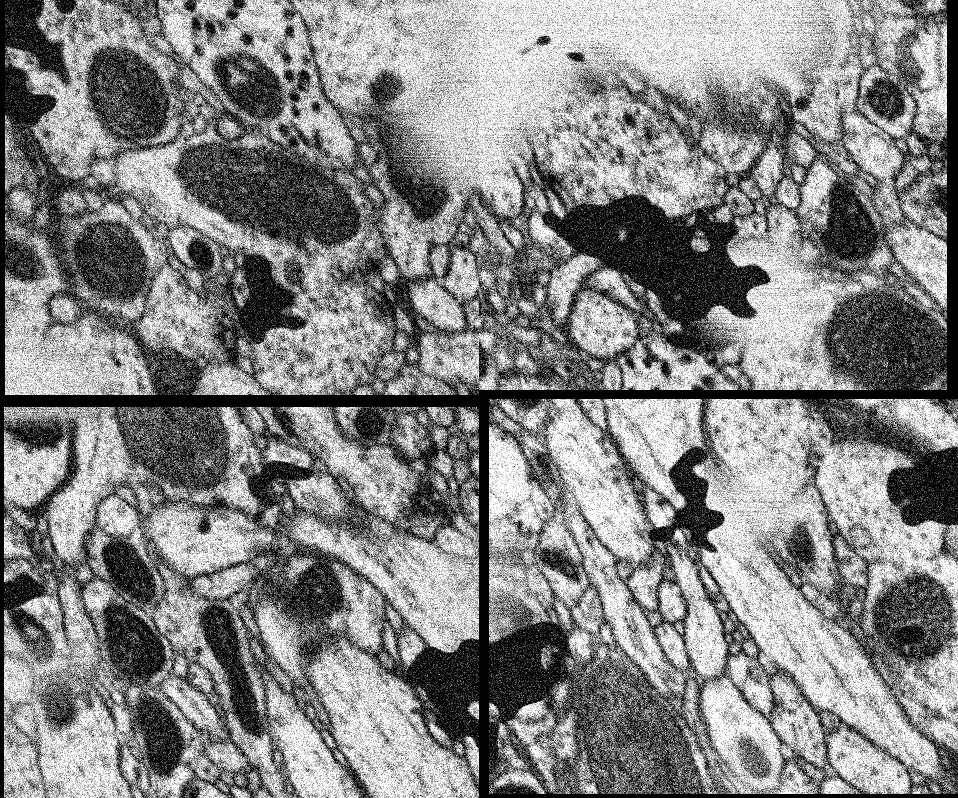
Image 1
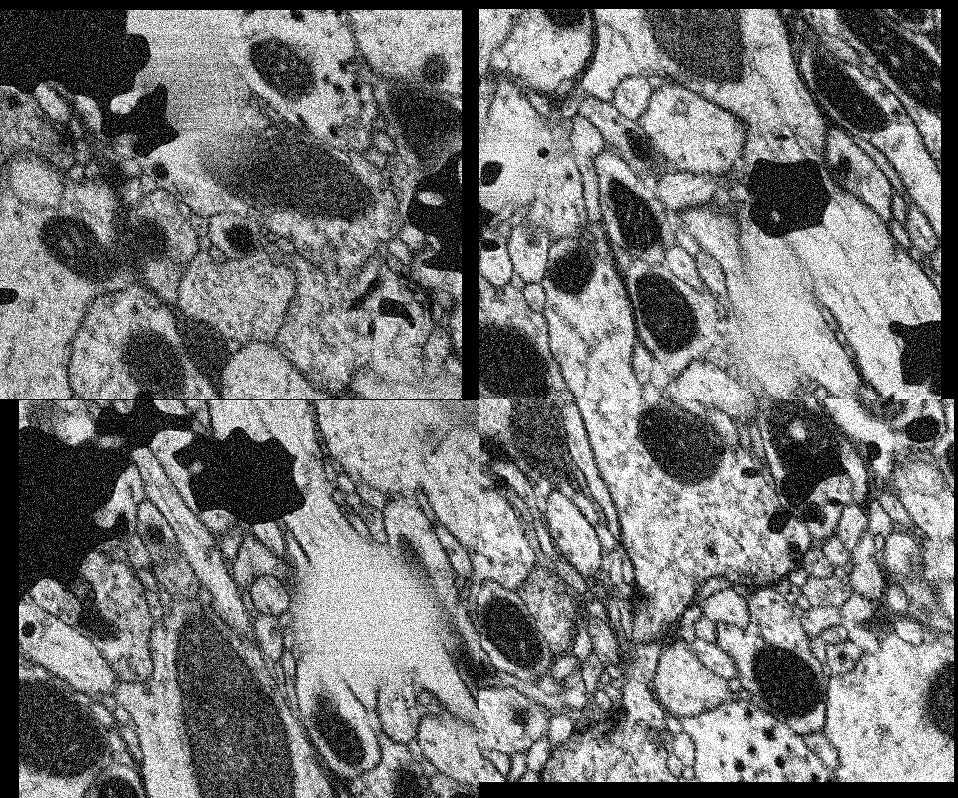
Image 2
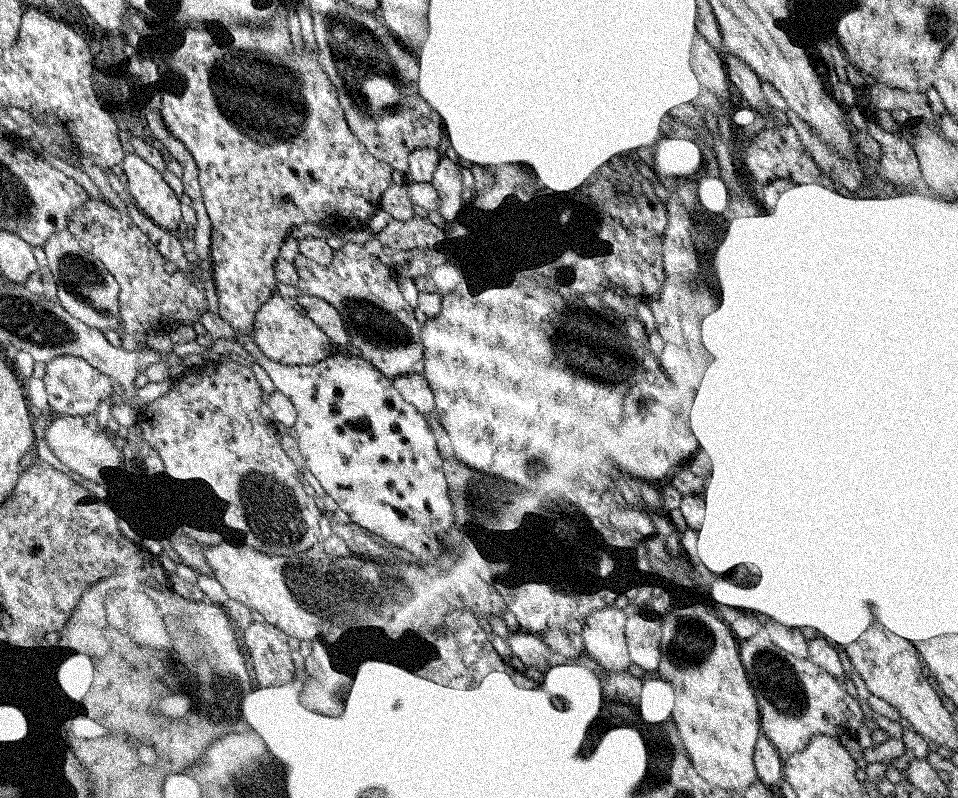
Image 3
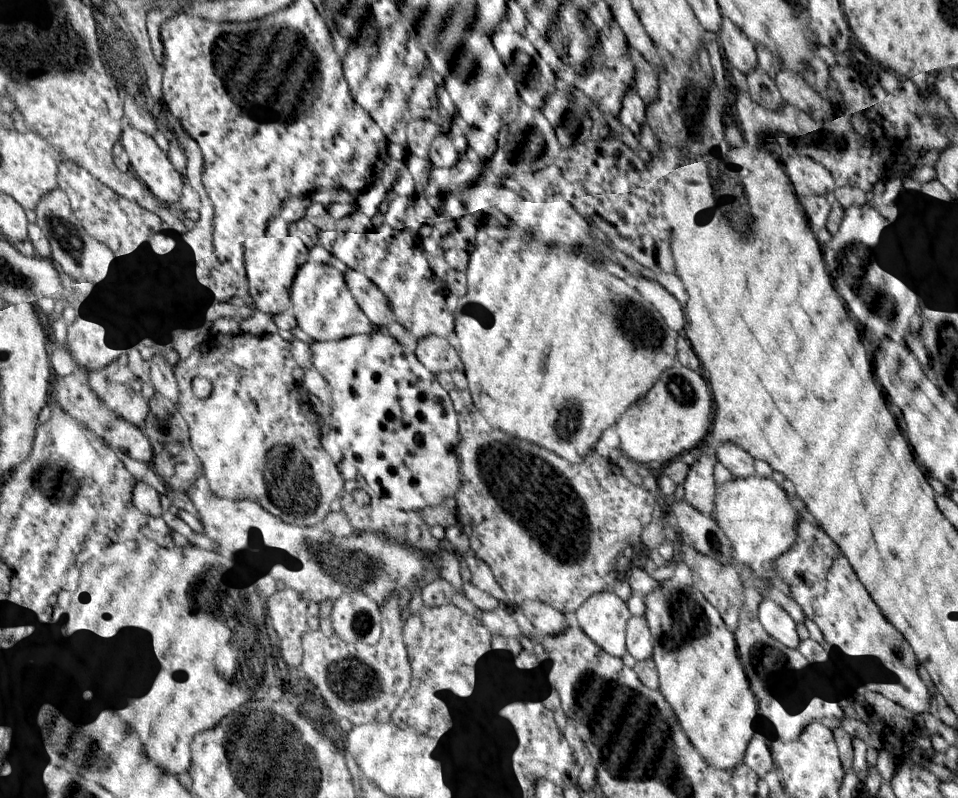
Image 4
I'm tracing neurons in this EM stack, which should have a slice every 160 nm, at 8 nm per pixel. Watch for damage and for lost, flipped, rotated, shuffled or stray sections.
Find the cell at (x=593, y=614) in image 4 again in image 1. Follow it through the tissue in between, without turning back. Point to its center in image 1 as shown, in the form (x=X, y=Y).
(x=462, y=280)

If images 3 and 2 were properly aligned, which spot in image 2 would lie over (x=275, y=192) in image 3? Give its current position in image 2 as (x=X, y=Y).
(x=695, y=538)

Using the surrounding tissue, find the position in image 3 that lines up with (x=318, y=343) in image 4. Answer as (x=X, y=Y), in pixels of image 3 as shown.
(x=296, y=373)

